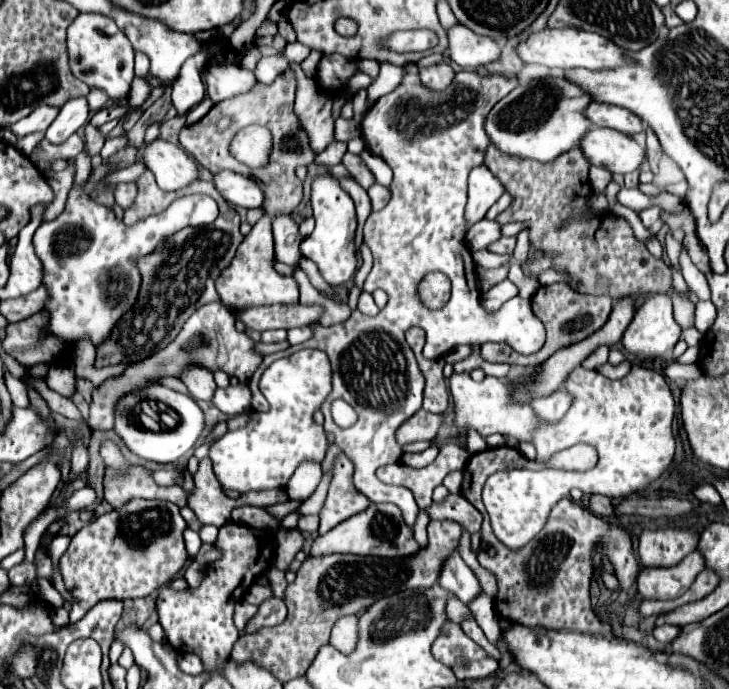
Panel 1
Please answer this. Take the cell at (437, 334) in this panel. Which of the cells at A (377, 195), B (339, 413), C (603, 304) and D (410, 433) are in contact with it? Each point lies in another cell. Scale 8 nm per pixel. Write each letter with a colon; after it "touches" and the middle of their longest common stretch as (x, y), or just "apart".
A: touches (386, 203)
B: touches (350, 406)
C: touches (511, 346)
D: touches (403, 424)

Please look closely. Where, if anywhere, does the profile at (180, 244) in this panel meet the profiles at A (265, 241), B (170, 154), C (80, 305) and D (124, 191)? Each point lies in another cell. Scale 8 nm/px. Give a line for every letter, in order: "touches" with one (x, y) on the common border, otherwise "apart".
A: touches (224, 269)
B: touches (167, 190)
C: touches (140, 281)
D: touches (135, 198)

